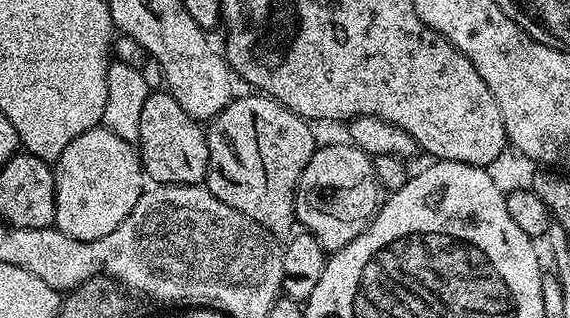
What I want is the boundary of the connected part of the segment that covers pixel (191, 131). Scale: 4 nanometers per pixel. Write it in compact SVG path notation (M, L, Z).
M151 92L141 111L139 139L137 141L139 158L146 177L160 186L197 186L206 179L209 164L209 148L204 127L177 104L174 96L166 92Z

